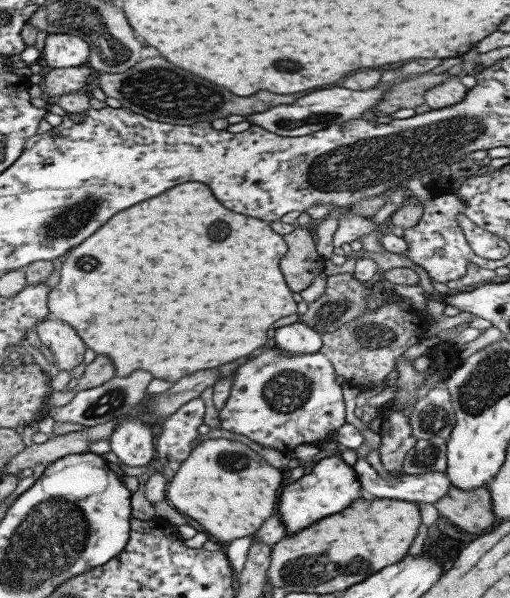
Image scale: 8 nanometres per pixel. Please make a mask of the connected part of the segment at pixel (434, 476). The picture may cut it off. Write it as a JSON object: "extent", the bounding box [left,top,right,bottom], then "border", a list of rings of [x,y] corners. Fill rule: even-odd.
{"extent":[352,457,449,504],"border":[[[359,457],[352,465],[357,481],[363,491],[376,498],[396,499],[397,501],[435,504],[447,494],[449,479],[443,471],[429,471],[417,474],[379,474]]]}

